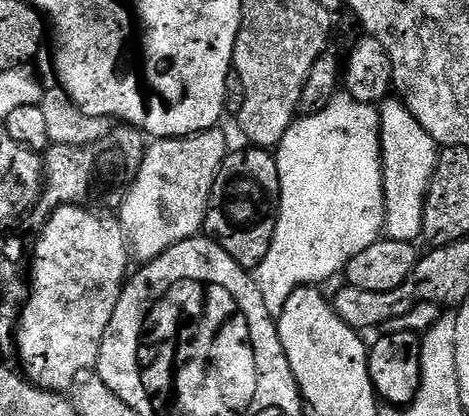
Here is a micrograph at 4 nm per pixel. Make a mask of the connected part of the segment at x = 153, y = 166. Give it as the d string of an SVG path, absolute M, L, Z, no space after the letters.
M215 128L188 138L160 138L147 145L140 172L120 207L122 230L139 263L159 258L165 250L195 237L205 227L214 182L228 153L220 131Z

